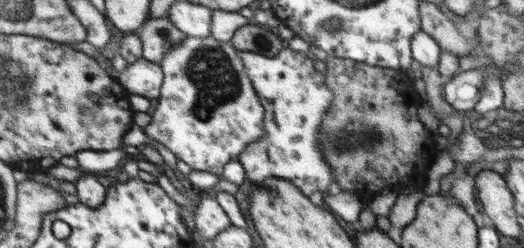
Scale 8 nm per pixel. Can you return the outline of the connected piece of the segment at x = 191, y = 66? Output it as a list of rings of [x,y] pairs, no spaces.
[[[190,37],[172,46],[158,62],[162,70],[162,83],[157,105],[151,120],[142,132],[155,142],[167,148],[177,160],[182,161],[190,170],[200,170],[211,174],[221,172],[221,164],[237,160],[237,154],[253,142],[259,142],[265,134],[264,108],[244,73],[241,59],[237,56],[231,42],[214,38]]]

